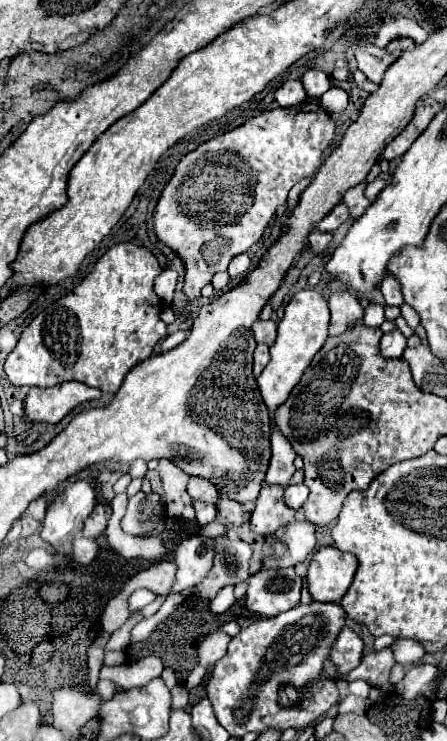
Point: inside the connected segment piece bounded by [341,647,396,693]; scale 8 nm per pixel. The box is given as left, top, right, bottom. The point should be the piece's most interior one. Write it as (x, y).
(374, 668)

